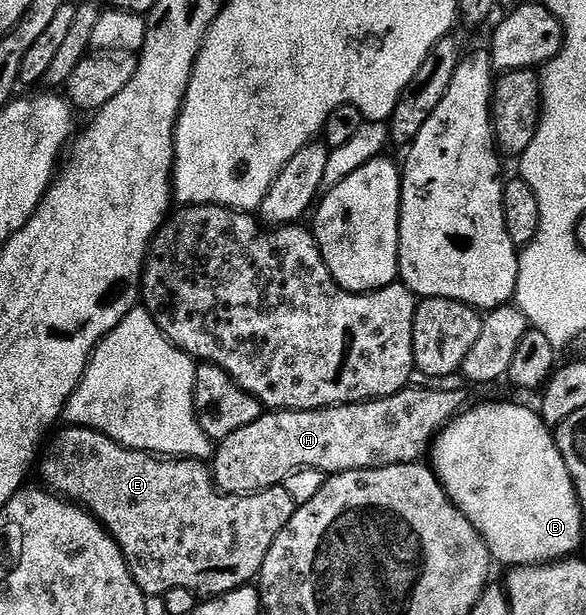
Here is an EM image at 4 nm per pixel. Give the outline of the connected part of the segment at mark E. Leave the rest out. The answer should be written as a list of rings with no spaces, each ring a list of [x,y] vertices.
[[[64,426],[49,444],[47,441],[38,468],[39,464],[43,487],[83,506],[103,525],[120,548],[132,583],[148,598],[163,597],[172,588],[190,590],[200,598],[215,598],[251,585],[259,577],[274,538],[278,538],[298,507],[282,486],[242,496],[221,494],[214,487],[207,463],[135,452],[92,428]]]

